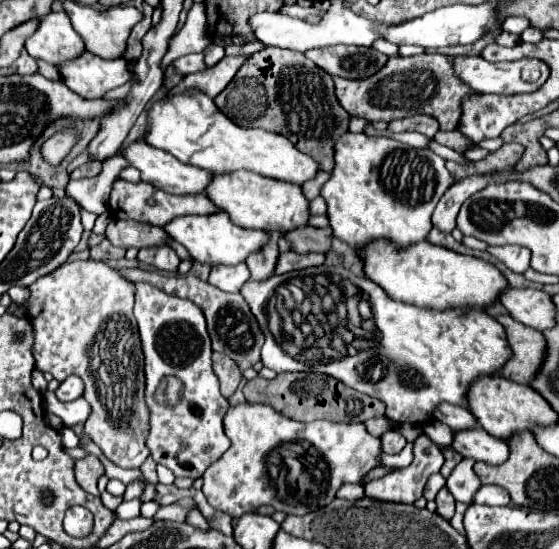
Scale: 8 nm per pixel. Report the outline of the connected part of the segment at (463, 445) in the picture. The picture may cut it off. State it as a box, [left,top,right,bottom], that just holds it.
[451,428,509,464]

